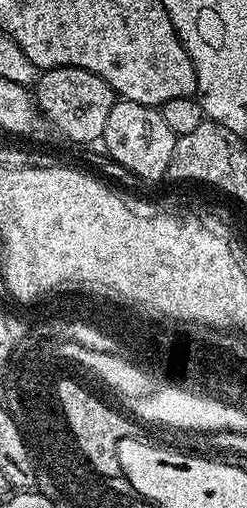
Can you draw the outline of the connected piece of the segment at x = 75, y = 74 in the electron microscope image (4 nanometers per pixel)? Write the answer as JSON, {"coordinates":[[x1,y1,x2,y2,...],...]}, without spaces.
{"coordinates":[[52,67,43,70,33,84,32,94,41,118,45,122,47,119,64,138,71,139,74,143,97,144,104,133,104,125,108,122,108,113,112,113,112,105,116,101,108,81,79,67]]}

